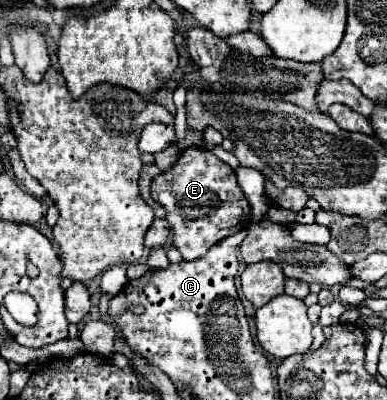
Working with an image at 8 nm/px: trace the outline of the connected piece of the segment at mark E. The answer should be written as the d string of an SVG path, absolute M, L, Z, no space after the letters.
M185 148L169 172L155 176L151 194L167 212L165 218L171 224L173 246L183 254L183 260L205 256L213 244L237 234L251 220L251 208L245 202L233 168L203 148Z

